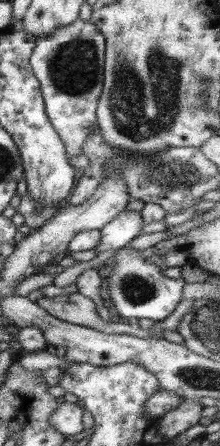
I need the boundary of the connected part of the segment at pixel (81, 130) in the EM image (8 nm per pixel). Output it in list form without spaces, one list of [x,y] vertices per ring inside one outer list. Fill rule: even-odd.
[[[78,17],[74,23],[36,38],[28,64],[39,80],[46,114],[62,137],[66,152],[71,157],[83,155],[82,146],[96,128],[97,104],[104,90],[104,34],[92,21]]]

